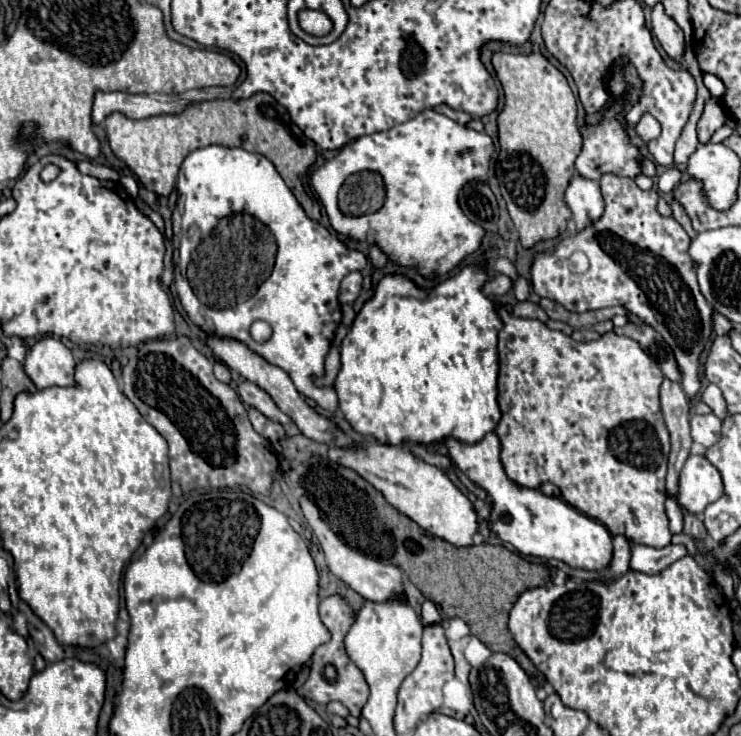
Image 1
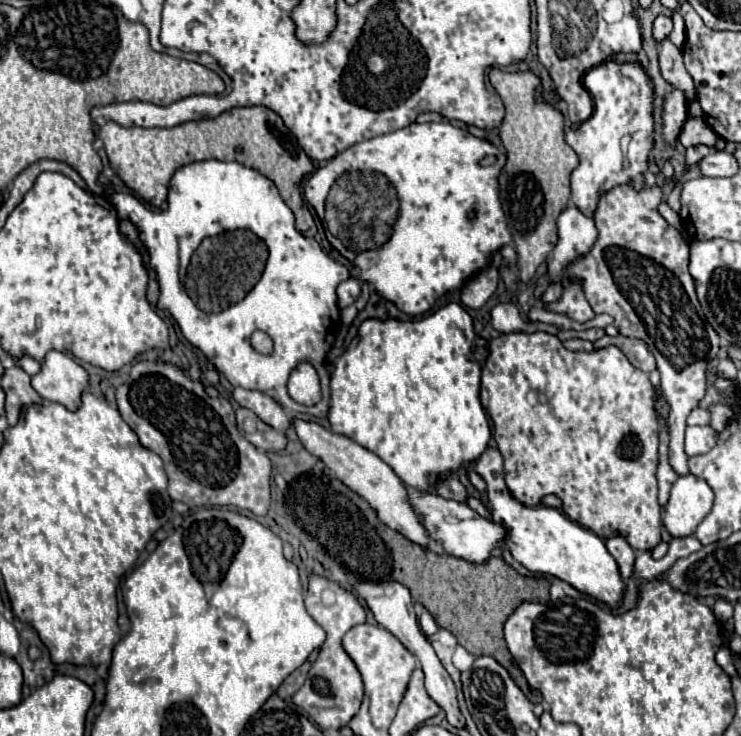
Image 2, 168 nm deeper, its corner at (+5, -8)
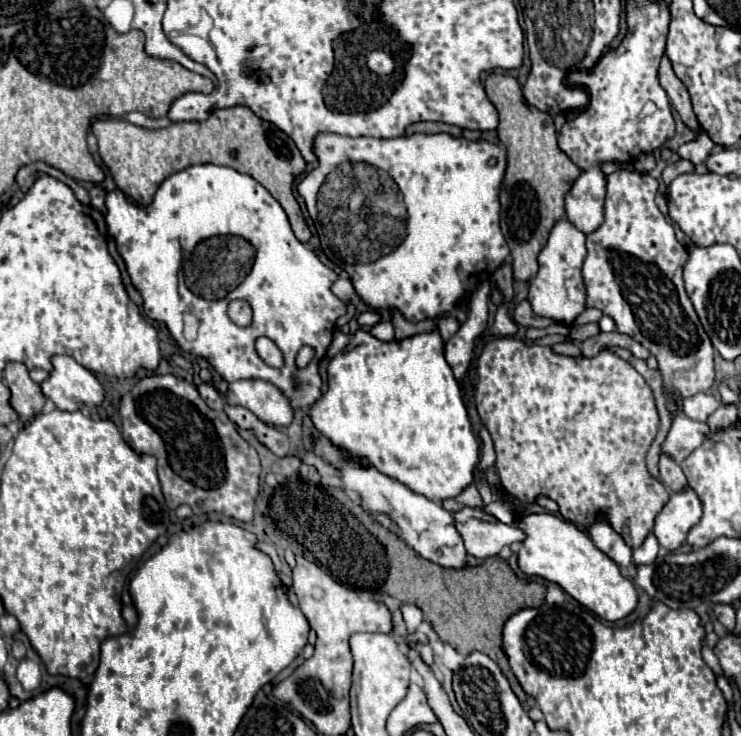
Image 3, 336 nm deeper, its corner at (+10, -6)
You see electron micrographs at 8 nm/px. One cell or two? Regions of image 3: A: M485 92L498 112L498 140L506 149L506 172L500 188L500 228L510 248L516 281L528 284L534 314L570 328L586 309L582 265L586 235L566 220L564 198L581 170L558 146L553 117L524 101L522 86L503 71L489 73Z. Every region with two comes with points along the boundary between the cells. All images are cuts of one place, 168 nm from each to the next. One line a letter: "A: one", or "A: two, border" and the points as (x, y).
A: two, border (565, 219), (561, 218), (550, 230), (544, 246), (538, 253), (537, 271), (527, 282)

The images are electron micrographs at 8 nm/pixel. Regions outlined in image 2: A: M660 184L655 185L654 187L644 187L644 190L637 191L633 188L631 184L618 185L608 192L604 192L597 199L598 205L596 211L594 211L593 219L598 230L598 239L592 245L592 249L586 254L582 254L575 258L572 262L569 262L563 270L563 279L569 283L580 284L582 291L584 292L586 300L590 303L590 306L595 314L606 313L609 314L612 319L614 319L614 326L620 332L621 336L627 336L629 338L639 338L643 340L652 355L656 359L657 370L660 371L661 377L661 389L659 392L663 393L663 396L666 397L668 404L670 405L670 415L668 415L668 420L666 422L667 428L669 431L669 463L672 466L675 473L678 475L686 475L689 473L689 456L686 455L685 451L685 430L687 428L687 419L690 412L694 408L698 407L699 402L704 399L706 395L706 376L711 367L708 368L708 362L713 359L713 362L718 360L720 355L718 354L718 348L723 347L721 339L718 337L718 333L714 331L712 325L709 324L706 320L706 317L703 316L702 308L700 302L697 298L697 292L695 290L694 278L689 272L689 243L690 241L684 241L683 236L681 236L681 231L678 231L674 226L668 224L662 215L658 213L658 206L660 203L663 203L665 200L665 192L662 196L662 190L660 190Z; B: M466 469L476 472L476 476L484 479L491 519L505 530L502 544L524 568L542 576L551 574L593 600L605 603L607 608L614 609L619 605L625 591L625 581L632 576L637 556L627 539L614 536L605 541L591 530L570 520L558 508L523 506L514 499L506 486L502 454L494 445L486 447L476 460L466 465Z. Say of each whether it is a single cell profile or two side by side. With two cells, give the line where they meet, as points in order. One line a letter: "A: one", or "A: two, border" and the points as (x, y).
A: one
B: two, border (605, 541), (605, 548), (613, 557), (619, 575), (624, 581)

